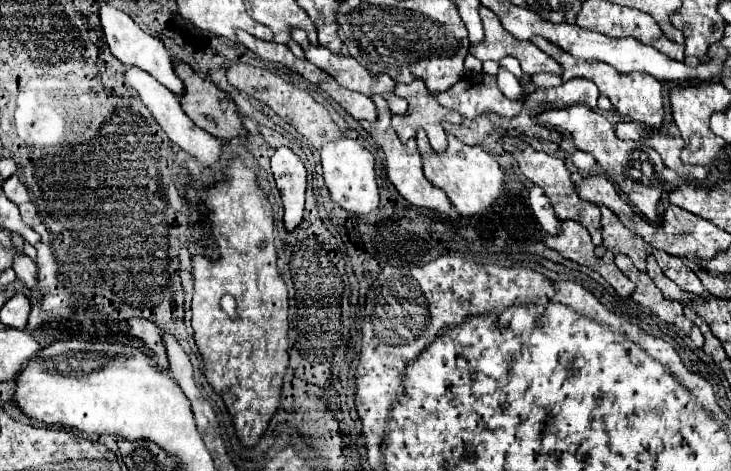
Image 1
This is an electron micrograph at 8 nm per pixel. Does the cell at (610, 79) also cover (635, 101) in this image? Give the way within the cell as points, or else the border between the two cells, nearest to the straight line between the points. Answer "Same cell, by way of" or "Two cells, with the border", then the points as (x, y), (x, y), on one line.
Same cell, by way of (626, 88)

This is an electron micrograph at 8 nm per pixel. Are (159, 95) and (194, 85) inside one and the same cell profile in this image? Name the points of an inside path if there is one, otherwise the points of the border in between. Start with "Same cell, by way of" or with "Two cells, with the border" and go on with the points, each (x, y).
Two cells, with the border (179, 96), (183, 111), (193, 120), (193, 123), (207, 131), (207, 133), (211, 133), (211, 135), (222, 140)

